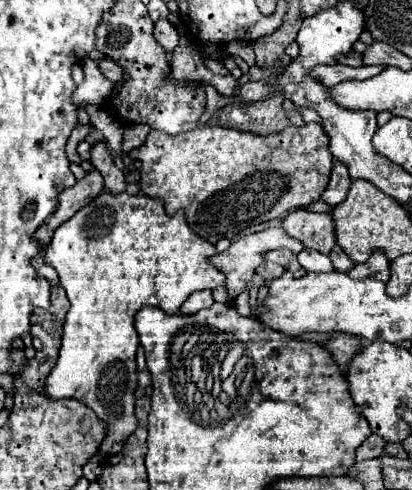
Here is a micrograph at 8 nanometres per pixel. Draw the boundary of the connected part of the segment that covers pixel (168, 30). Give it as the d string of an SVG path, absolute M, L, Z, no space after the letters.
M163 18L159 22L155 22L155 28L153 28L153 36L155 40L167 50L167 52L173 52L175 46L179 44L179 36L177 36L177 30L173 28L173 24Z

